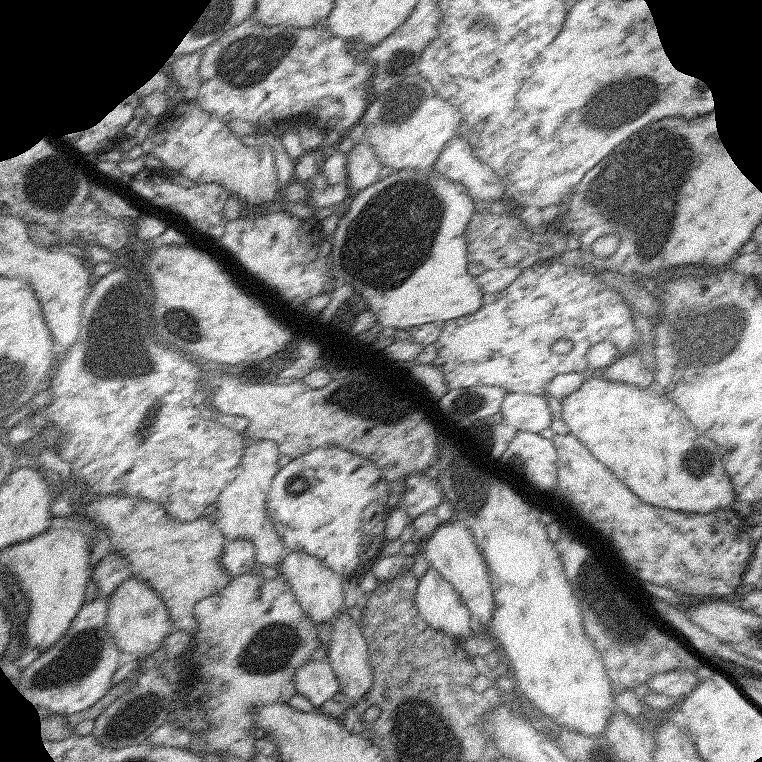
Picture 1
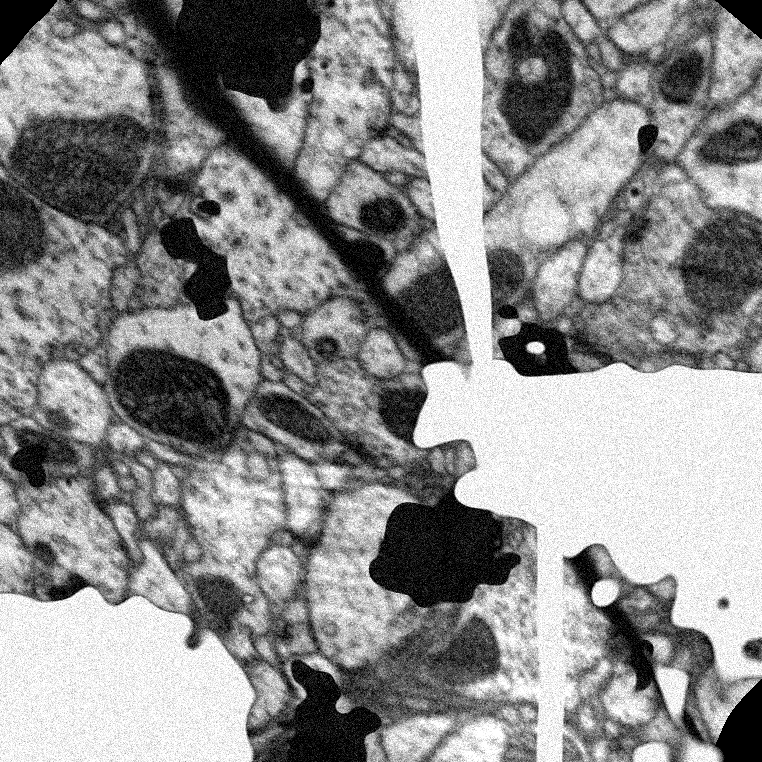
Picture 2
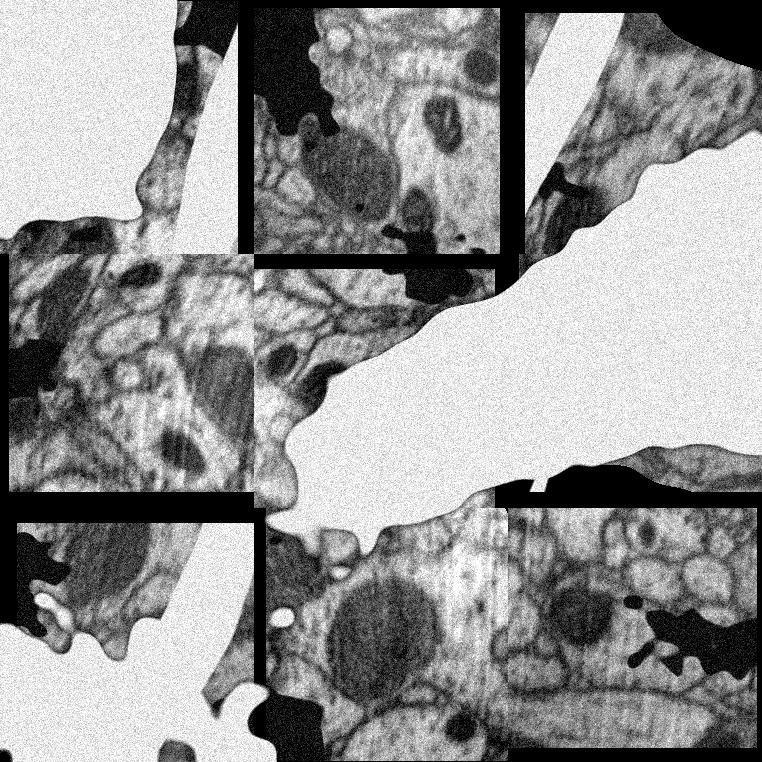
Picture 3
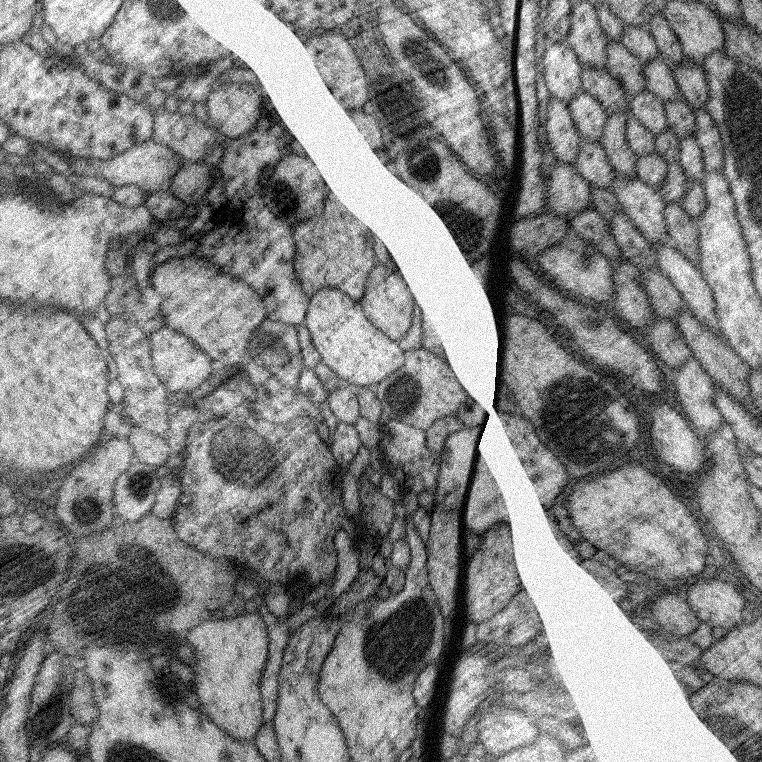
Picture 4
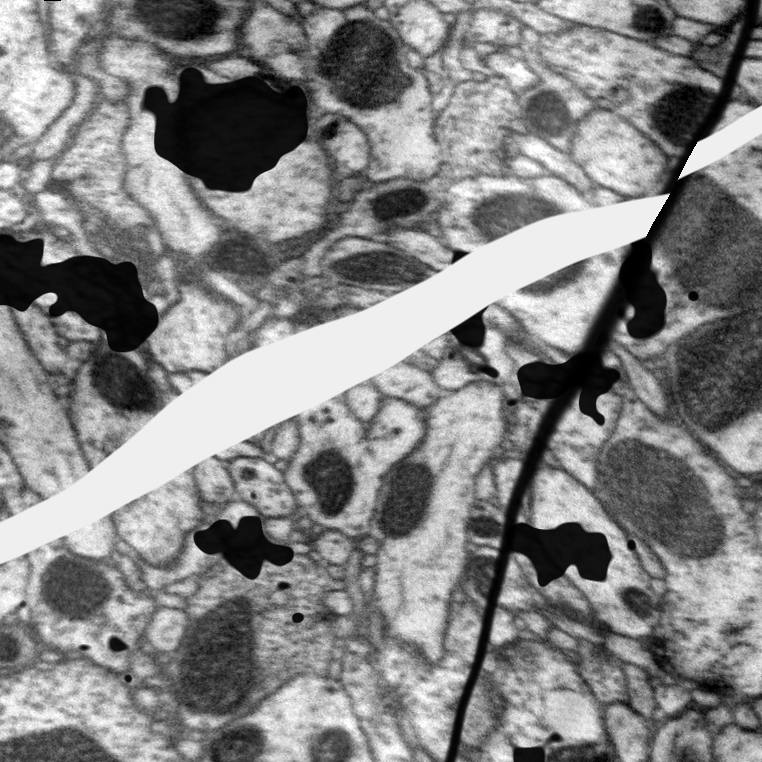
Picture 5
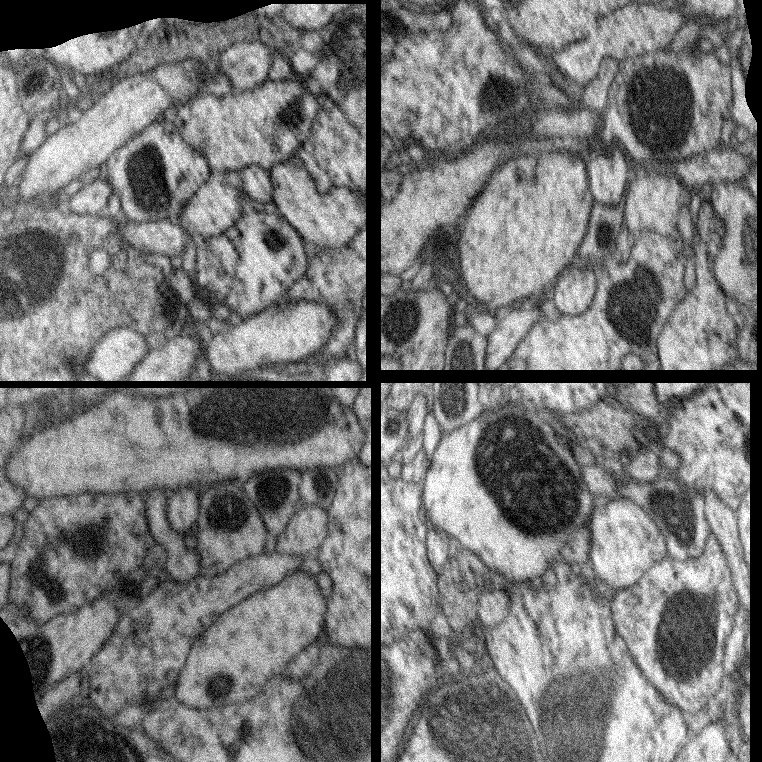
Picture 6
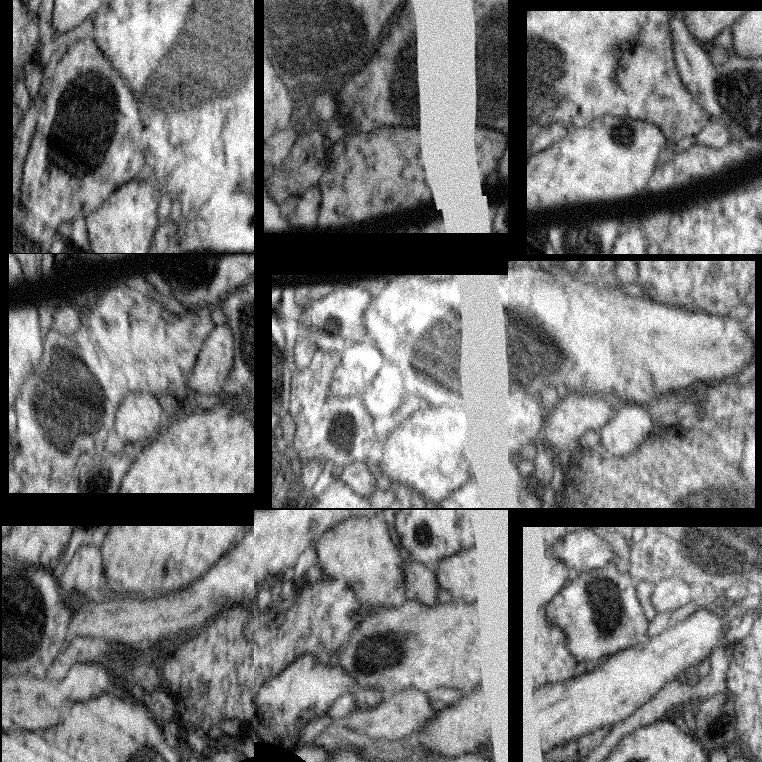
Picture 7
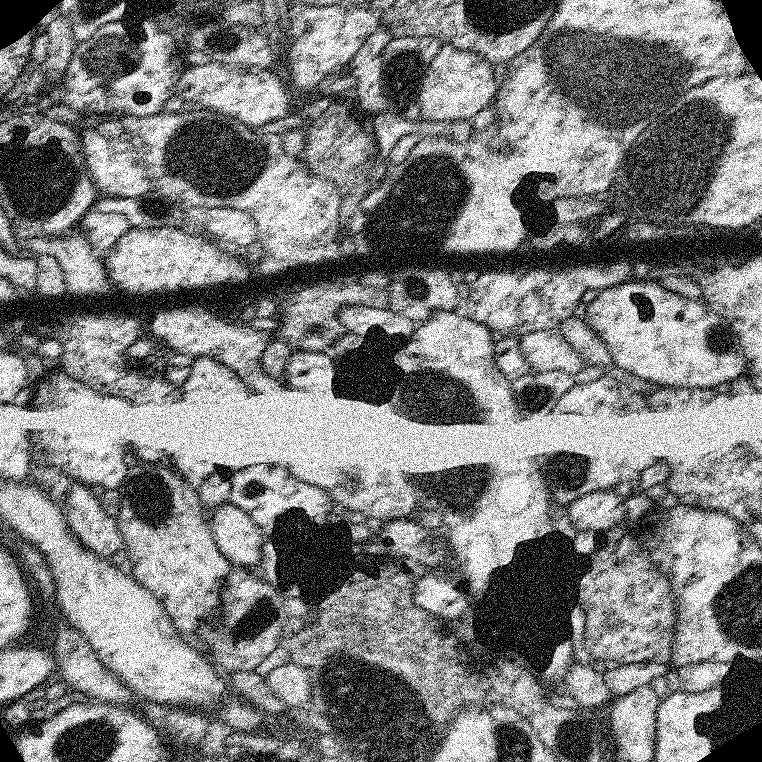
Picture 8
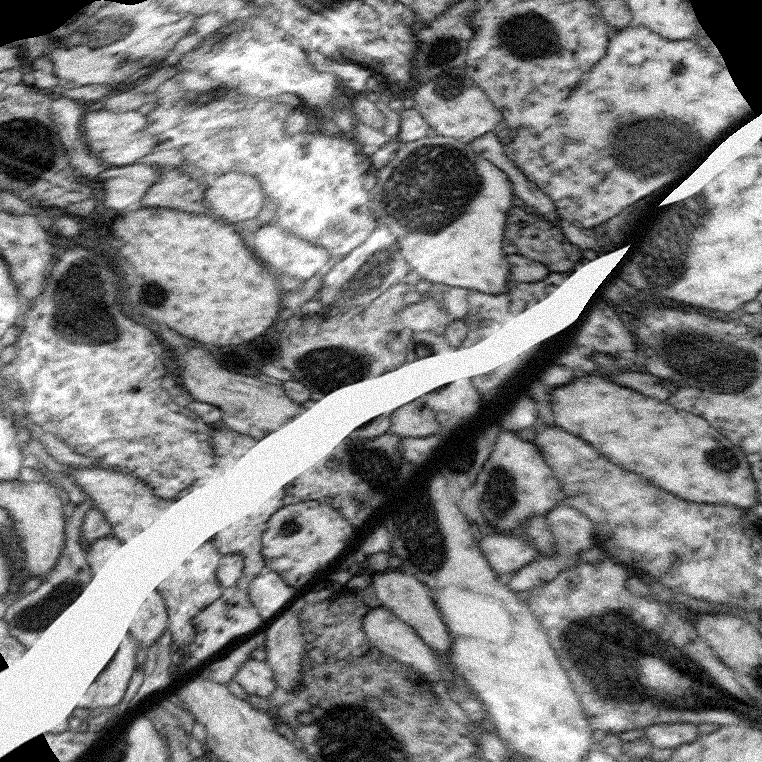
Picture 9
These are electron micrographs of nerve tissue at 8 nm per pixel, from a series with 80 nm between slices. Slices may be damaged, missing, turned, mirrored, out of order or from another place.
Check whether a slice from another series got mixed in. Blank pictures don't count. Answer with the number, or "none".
4

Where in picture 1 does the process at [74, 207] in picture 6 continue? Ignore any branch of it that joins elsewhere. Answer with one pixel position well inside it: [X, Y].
[318, 681]

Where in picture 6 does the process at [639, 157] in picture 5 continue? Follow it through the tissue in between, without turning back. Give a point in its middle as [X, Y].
[628, 545]

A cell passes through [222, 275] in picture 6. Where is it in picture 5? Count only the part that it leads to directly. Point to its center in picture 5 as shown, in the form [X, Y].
[262, 486]

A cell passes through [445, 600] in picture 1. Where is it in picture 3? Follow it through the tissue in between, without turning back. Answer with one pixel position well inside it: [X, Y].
[339, 39]

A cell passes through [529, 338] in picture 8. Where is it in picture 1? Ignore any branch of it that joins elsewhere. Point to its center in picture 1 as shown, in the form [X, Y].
[523, 411]

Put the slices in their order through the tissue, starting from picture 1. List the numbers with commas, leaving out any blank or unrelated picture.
1, 9, 2, 6, 7, 8, 3, 5

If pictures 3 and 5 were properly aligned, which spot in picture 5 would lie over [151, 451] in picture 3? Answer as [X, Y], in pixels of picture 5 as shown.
[316, 466]

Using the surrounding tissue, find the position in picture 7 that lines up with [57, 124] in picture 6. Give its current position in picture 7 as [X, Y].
[702, 677]

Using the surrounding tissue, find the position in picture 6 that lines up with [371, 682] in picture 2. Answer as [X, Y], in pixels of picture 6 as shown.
[572, 136]

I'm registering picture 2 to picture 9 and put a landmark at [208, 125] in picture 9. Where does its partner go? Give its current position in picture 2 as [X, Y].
[231, 628]

